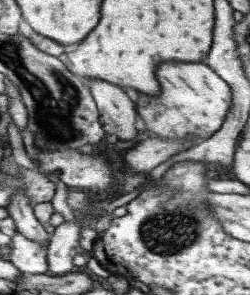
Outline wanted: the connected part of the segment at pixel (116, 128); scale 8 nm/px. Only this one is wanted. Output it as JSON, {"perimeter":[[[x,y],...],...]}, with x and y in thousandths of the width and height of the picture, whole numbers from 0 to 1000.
{"perimeter":[[[356,268],[344,278],[392,373],[392,403],[420,464],[540,481],[540,366],[500,312],[436,278]]]}

